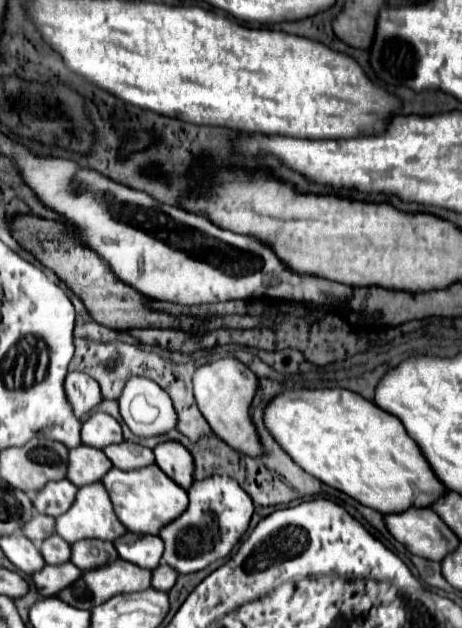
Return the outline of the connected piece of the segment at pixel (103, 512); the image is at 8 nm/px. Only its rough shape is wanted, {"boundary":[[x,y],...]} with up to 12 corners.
{"boundary":[[101,482],[79,488],[57,534],[117,540],[127,532]]}

